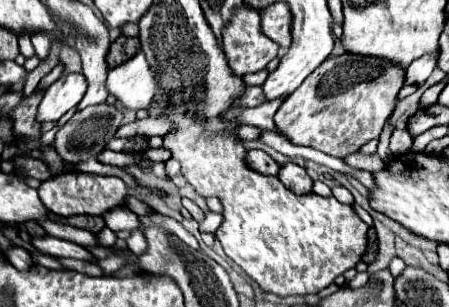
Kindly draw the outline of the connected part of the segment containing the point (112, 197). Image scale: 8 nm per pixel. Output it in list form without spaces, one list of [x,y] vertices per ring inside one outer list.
[[[70,171],[70,173],[62,173],[62,175],[56,175],[56,177],[50,177],[48,181],[44,181],[38,187],[38,193],[42,197],[42,203],[46,203],[46,207],[56,215],[62,215],[62,217],[82,215],[82,213],[104,215],[106,211],[124,205],[124,199],[128,197],[128,187],[118,177]]]

